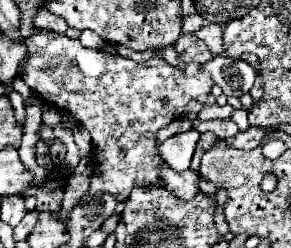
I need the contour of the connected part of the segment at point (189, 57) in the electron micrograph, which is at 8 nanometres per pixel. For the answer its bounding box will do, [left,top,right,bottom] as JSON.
[22,30,214,202]

